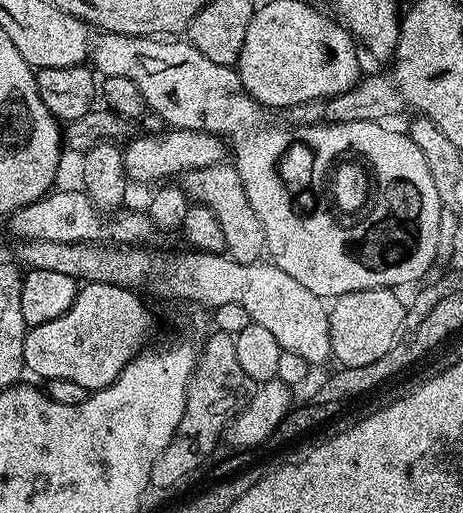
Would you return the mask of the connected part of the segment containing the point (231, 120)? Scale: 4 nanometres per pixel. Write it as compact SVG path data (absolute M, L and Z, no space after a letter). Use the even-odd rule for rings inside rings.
M104 33L102 37L103 39L101 39L100 42L98 39L98 41L96 41L93 46L93 62L95 58L95 66L96 66L96 67L94 66L94 69L98 71L100 75L125 76L125 80L133 80L133 84L137 84L137 88L141 88L141 96L146 100L148 107L150 107L152 111L156 110L156 112L159 113L160 116L163 117L165 121L167 121L166 125L168 127L174 128L176 130L204 130L206 134L213 134L215 135L216 138L220 140L226 140L229 143L229 146L230 146L229 141L231 141L231 146L233 149L235 149L235 159L233 159L233 165L235 167L235 171L237 171L237 173L241 176L241 180L243 181L243 187L245 188L245 196L249 196L249 204L253 208L253 212L257 212L257 216L259 217L259 219L261 220L261 224L263 225L263 231L265 232L265 240L267 241L265 250L266 253L269 255L270 261L274 263L274 265L281 267L285 272L289 272L289 276L293 276L293 280L301 280L301 285L303 285L304 288L309 288L309 292L313 292L319 298L324 300L334 300L336 298L340 298L342 294L356 294L357 291L359 290L386 290L388 288L400 288L399 286L407 286L410 284L410 282L415 282L418 280L418 278L425 277L427 274L427 269L429 269L430 266L434 267L436 265L435 253L437 252L437 248L438 248L439 228L442 224L442 214L444 212L445 207L440 199L439 193L437 192L437 188L435 187L435 177L433 177L431 174L431 166L425 160L425 156L421 152L421 148L417 148L417 144L411 139L410 133L403 131L402 134L402 132L399 130L390 130L390 128L387 127L390 125L384 124L383 122L333 122L330 124L320 124L315 126L292 125L290 128L288 128L289 130L286 130L285 127L278 126L278 124L275 122L270 122L270 120L267 119L268 111L264 109L264 107L260 106L259 103L256 102L255 99L252 98L251 95L247 93L246 90L244 90L243 82L239 78L238 69L226 66L225 64L213 64L213 60L208 60L207 57L201 56L201 52L197 52L197 48L191 45L190 42L186 40L168 40L166 37L163 36L152 36L149 38L134 38L132 34ZM344 168L354 169L354 173L352 176L349 177L349 180L350 183L355 186L360 185L361 174L369 174L369 176L373 176L373 180L375 180L375 187L373 187L372 190L369 191L369 194L377 194L377 196L379 196L379 202L377 202L377 204L372 204L370 200L367 200L365 204L365 208L367 212L363 212L363 209L365 208L361 208L361 220L359 220L359 222L364 222L365 220L365 224L367 224L365 228L367 228L367 230L371 230L371 232L369 232L369 234L365 234L365 236L347 236L346 238L343 238L343 250L335 250L335 242L333 242L333 234L329 234L329 232L327 232L327 234L325 234L325 232L321 234L321 210L319 210L319 208L321 208L321 202L319 202L319 200L315 200L315 196L313 196L313 194L315 194L315 190L317 190L317 188L315 188L315 186L311 186L311 182L313 182L313 174L323 174L324 172L333 172L334 174L339 174ZM387 202L395 202L395 222L391 222L391 210L387 210Z

